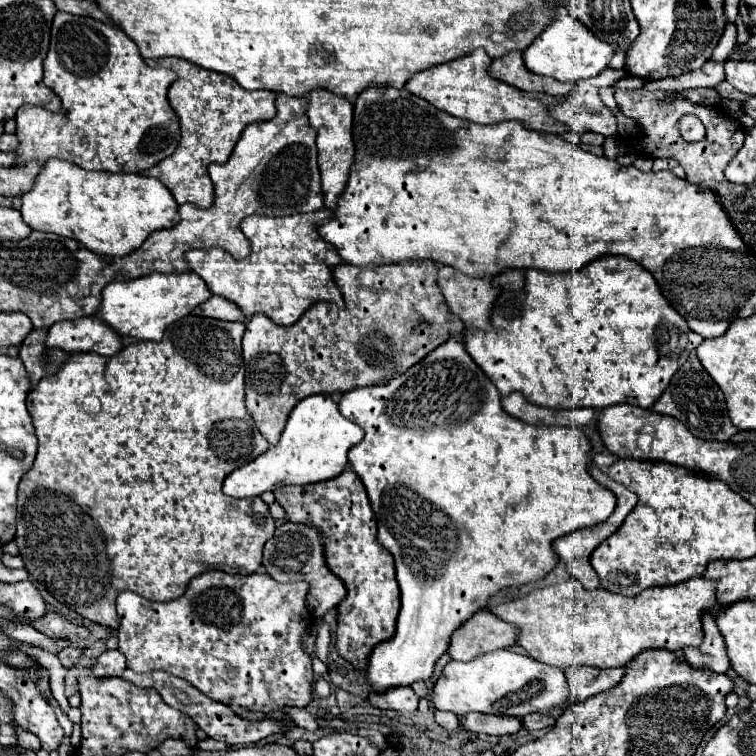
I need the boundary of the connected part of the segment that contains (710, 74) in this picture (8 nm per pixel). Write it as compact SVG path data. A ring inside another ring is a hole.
M706 61L698 71L690 71L686 75L674 77L674 79L658 79L650 81L644 89L654 91L654 89L674 89L674 91L684 91L690 87L716 87L718 83L724 81L724 63L714 63Z

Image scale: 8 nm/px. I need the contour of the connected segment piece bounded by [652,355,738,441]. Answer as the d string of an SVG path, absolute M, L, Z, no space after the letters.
M690 355L690 359L680 367L680 371L672 377L670 385L666 387L666 391L654 403L652 409L658 413L666 413L666 415L680 419L692 431L692 435L696 435L700 439L728 441L732 435L738 433L738 429L732 425L732 421L728 417L726 401L724 401L720 387L706 373L706 369L702 367L702 363L698 361L696 355Z

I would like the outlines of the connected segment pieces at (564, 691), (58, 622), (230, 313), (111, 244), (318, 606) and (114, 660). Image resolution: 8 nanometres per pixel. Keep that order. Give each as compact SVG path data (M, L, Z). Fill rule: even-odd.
M498 649L492 653L478 655L468 663L450 661L444 667L442 677L436 681L432 693L432 703L436 709L452 711L458 717L470 711L524 717L528 713L550 711L558 705L568 703L570 699L572 699L572 689L564 669L550 667L528 655L518 655L508 649Z
M48 612L44 617L34 621L31 625L44 635L57 639L85 638L89 635L86 627L76 626L63 616L53 612Z
M212 295L208 301L198 305L198 309L194 309L192 313L222 319L222 321L244 321L244 315L240 313L240 309L234 307L234 303L226 301L224 297L218 297L218 295Z
M48 159L36 175L32 189L22 193L20 199L20 213L30 229L76 239L98 255L124 257L132 249L138 249L148 239L150 231L174 227L178 223L178 203L156 177L84 171L64 159Z
M284 521L276 527L276 533L272 539L266 541L264 545L264 561L262 565L266 567L266 573L274 577L278 583L290 583L290 581L306 581L310 583L308 591L308 607L316 617L322 617L328 609L338 607L338 603L346 597L346 585L330 573L326 565L326 555L324 555L324 537L318 527L310 525L300 525L300 523L290 523Z
M108 649L96 659L92 669L94 669L94 673L104 675L104 677L120 677L122 671L126 669L126 657L120 649L114 649L114 651Z

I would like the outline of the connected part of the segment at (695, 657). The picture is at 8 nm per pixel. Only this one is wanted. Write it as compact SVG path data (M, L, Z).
M702 613L702 633L704 639L698 647L684 647L684 659L692 667L708 667L716 673L726 673L730 669L730 659L726 653L724 637L716 625L714 613Z

